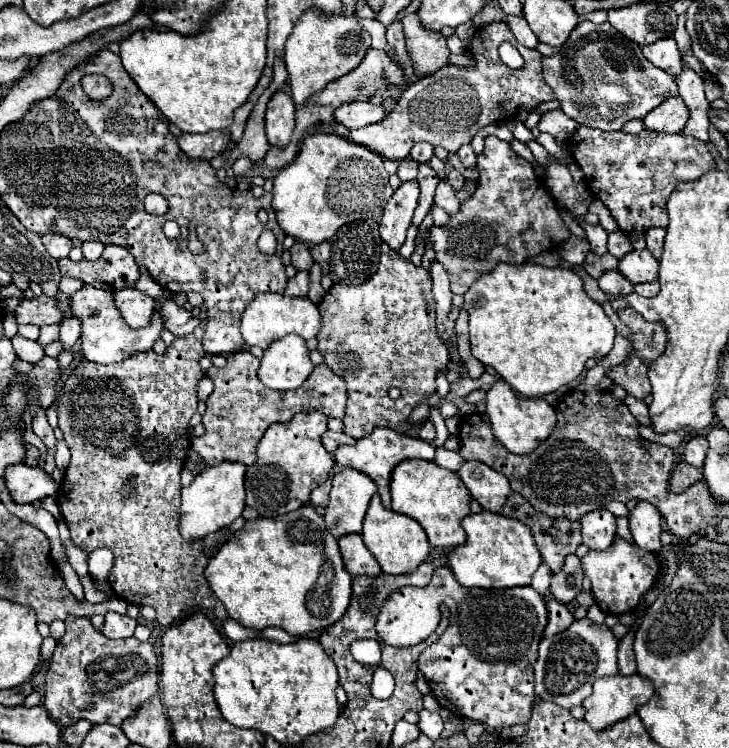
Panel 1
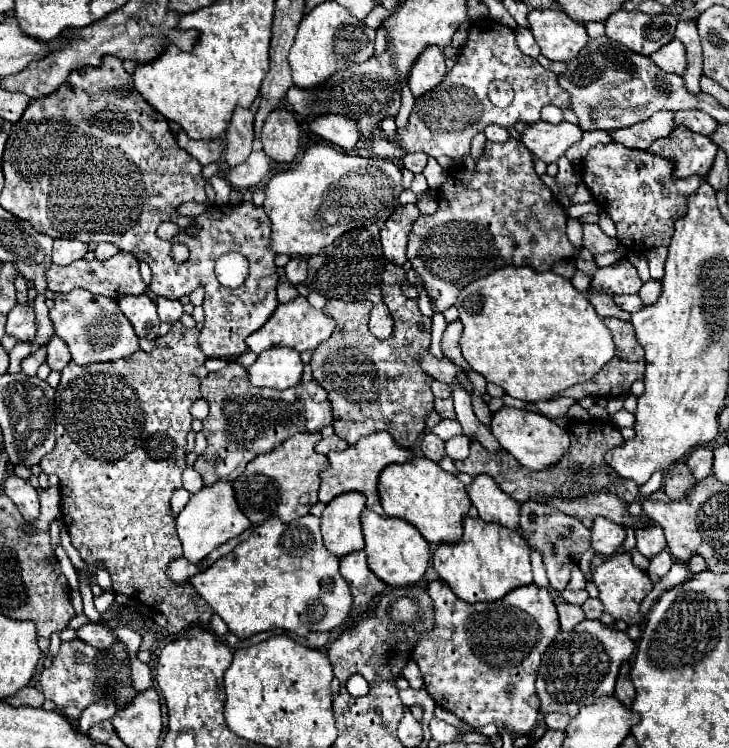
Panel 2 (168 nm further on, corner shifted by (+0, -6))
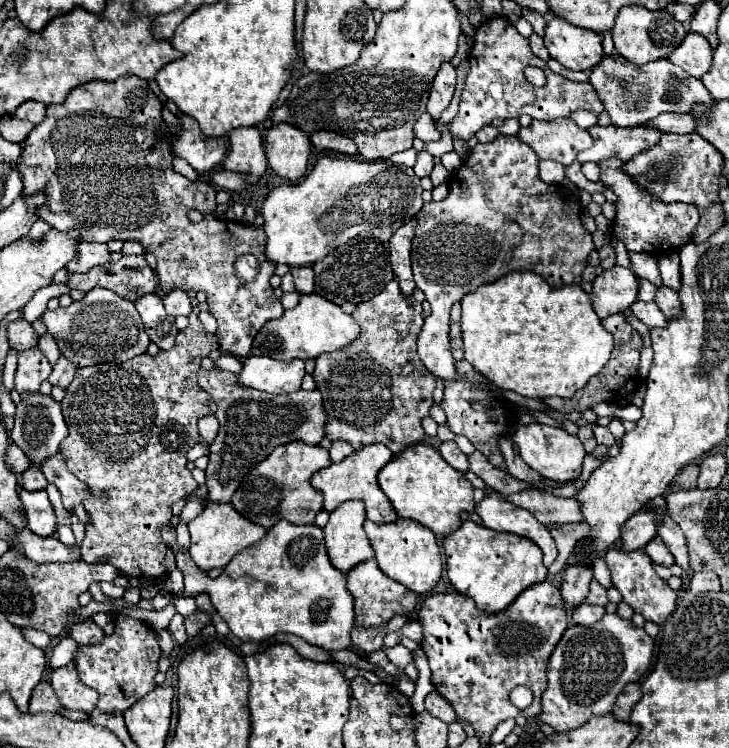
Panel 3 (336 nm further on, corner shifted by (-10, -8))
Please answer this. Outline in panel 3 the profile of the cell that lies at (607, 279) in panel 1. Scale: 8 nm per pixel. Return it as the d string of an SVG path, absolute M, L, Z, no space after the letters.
M636 300L630 306L630 310L648 328L666 328L666 324L668 324L666 316L660 312L660 308L654 302L640 302L640 300Z

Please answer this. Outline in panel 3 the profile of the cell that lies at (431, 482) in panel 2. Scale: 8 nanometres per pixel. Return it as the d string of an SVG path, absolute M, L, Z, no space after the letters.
M412 444L394 456L378 474L378 484L390 498L400 518L410 518L436 534L452 534L460 528L460 512L474 512L472 484L464 474L454 470L436 448L428 444Z

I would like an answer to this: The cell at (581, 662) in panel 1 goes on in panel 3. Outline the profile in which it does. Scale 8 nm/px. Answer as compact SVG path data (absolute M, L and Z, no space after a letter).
M606 614L594 626L570 624L548 660L548 686L542 694L542 714L538 718L544 724L550 724L556 732L566 732L586 724L590 716L608 714L622 688L628 682L640 682L642 676L648 672L652 664L652 654L654 640L644 632L644 628L636 628L630 620L624 620L618 614Z

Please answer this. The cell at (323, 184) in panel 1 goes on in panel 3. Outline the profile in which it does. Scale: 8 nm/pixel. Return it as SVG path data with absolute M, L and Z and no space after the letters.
M324 156L302 182L282 184L266 196L260 208L266 234L266 260L288 266L310 266L330 250L358 236L360 226L374 228L410 220L422 206L420 178L412 168L388 160L360 162Z

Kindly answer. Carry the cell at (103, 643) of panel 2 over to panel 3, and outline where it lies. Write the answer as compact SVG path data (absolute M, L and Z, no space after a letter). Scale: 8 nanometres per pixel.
M74 620L66 634L78 644L96 644L104 638L104 632L92 620Z

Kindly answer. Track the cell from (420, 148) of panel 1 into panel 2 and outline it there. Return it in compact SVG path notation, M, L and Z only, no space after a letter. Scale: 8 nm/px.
M418 152L418 154L406 154L404 160L402 160L402 164L404 164L410 172L414 172L414 174L422 172L424 166L426 166L426 162L428 162L428 156L422 154L422 152Z

